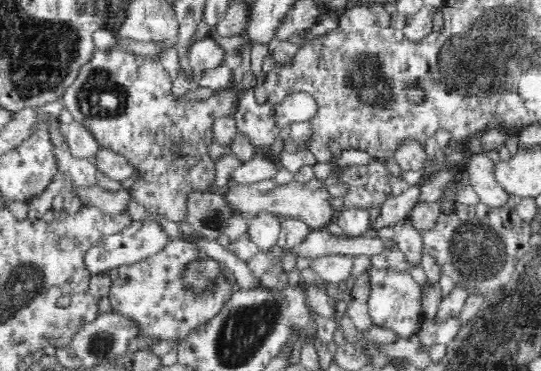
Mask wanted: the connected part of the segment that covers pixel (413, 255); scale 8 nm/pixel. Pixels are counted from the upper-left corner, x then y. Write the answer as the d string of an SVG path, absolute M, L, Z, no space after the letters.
M411 218L401 219L390 225L381 225L377 230L376 238L396 241L399 250L405 255L407 266L421 263L422 236L420 230L413 225Z

